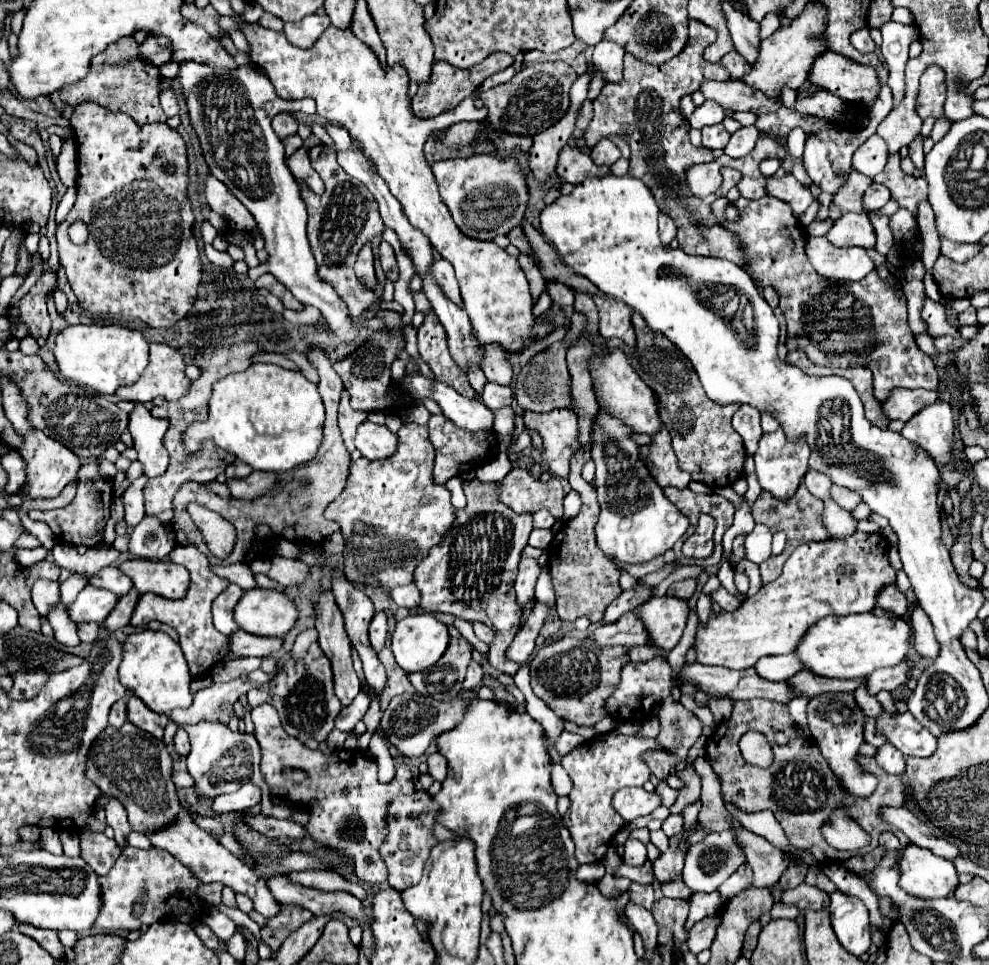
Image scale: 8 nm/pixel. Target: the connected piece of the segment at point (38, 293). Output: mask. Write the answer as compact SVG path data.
M43 272L39 282L19 302L21 320L29 326L33 338L47 338L49 336L51 320L47 314L47 290L55 284L55 280L57 280L57 276L53 272Z

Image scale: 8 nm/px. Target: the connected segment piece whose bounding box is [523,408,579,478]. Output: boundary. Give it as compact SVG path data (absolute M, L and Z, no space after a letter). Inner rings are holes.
M557 408L547 414L525 412L525 426L543 436L543 462L557 478L569 476L569 460L577 442L577 416L569 408Z

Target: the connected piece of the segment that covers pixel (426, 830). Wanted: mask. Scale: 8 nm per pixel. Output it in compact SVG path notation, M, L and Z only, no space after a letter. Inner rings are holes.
M413 792L409 796L397 796L389 802L387 816L385 816L389 834L383 840L383 846L379 848L379 852L383 862L387 864L387 870L389 870L387 882L391 888L401 892L419 882L431 850L439 844L433 836L437 810L439 806L437 802L433 802L433 796L429 792Z

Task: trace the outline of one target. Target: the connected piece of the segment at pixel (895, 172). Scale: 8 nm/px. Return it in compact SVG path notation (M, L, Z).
M891 154L885 170L877 174L875 180L879 184L885 184L891 190L891 196L899 202L899 206L905 206L911 212L917 212L919 202L927 198L927 182L923 176L921 178L907 176L899 164L901 164L901 156Z

